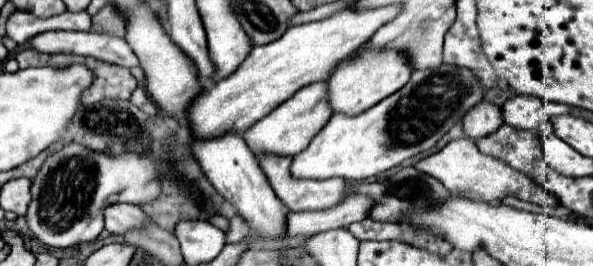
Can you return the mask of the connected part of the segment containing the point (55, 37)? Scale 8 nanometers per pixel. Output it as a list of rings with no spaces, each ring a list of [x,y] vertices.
[[[43,32],[31,40],[31,46],[39,52],[55,54],[81,54],[97,60],[133,68],[139,66],[139,58],[125,38],[97,32]]]

